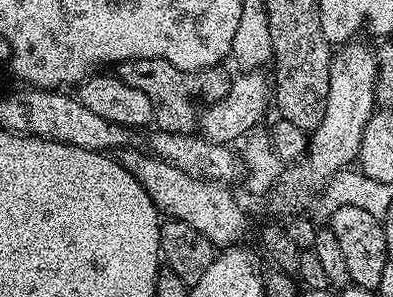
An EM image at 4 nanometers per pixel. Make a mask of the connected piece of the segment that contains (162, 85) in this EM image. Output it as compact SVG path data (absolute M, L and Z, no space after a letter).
M144 58L143 60L125 60L117 65L116 75L128 82L128 86L136 86L148 97L154 107L154 124L164 131L193 133L199 127L200 117L210 105L225 100L230 89L231 77L222 73L221 67L205 68L199 72L180 70L172 66L172 62L164 62L160 58Z

